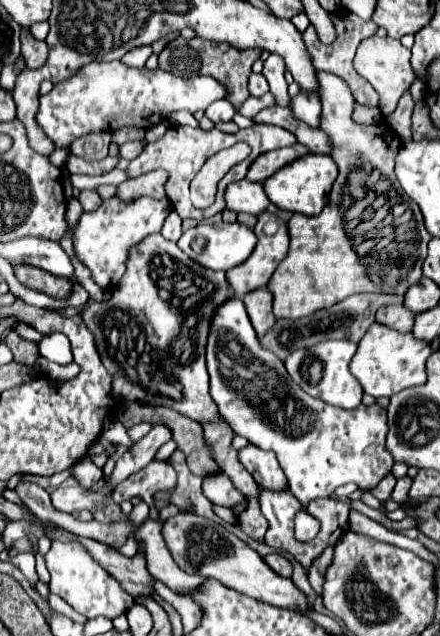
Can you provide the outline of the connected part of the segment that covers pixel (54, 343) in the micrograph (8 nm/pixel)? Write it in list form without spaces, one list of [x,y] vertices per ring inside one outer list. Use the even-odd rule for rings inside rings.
[[[52,332],[40,340],[40,354],[52,362],[58,362],[60,366],[68,366],[72,362],[72,352],[68,344],[68,336],[60,332]]]

